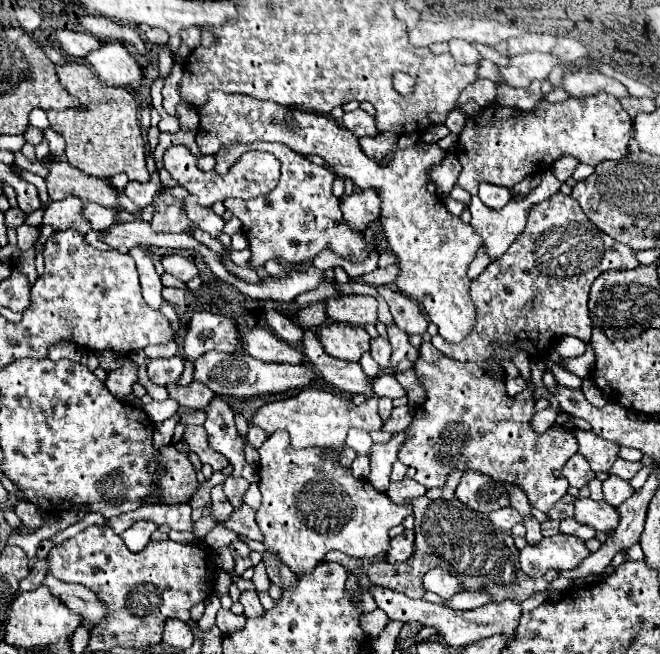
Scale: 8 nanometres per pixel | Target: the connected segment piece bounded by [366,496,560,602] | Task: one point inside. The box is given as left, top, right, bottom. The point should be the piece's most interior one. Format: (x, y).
(449, 534)

